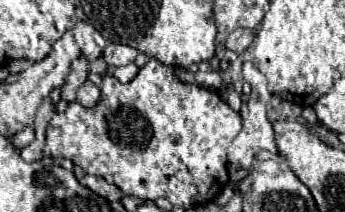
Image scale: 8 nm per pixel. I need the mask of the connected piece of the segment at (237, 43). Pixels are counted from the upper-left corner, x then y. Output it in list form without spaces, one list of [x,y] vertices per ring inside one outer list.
[[[237,28],[235,32],[229,34],[225,46],[229,50],[233,50],[235,54],[243,54],[251,46],[253,36],[255,36],[255,30],[251,30],[251,28]]]

